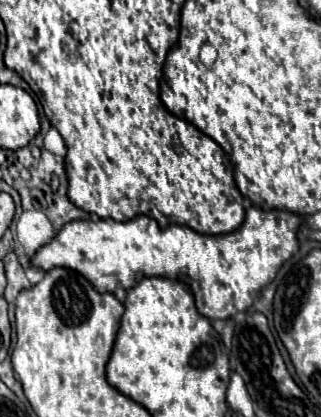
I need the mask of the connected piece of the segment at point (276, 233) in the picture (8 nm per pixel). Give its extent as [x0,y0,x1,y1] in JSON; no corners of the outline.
[32,208,302,320]

